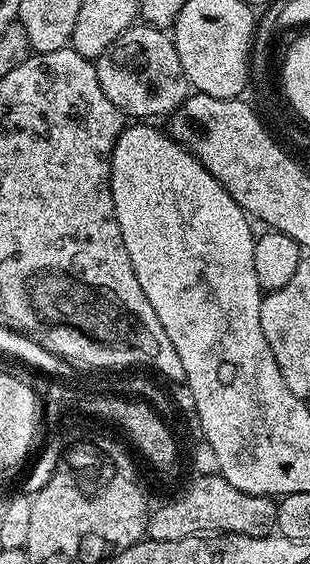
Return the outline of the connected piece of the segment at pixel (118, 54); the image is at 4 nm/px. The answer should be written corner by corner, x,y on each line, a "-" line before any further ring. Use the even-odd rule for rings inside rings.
130,27
94,60
94,64
105,97
132,120
151,121
154,115
170,116
188,97
189,84
185,69
181,69
181,57
177,57
174,38
164,28

